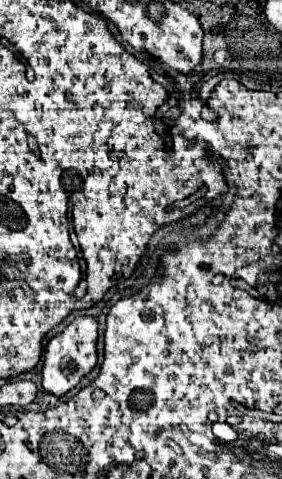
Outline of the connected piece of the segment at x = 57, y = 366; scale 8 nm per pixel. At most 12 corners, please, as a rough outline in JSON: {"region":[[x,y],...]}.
{"region":[[78,315],[44,353],[42,387],[60,397],[96,365],[98,325]]}

